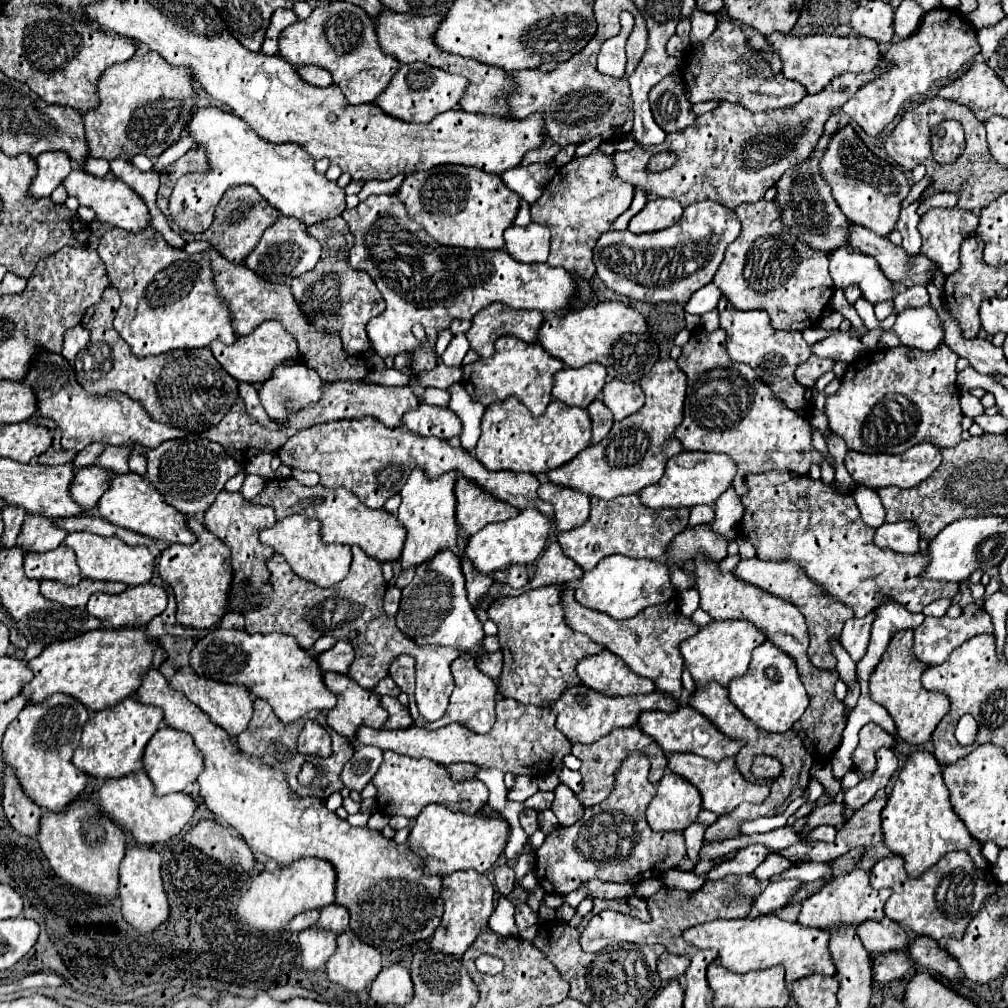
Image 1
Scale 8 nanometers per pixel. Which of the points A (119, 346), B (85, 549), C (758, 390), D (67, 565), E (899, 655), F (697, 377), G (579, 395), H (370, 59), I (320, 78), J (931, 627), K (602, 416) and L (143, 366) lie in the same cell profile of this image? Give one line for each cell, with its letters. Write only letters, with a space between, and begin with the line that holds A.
A L
B
C F
D
E
G
H
I
J
K

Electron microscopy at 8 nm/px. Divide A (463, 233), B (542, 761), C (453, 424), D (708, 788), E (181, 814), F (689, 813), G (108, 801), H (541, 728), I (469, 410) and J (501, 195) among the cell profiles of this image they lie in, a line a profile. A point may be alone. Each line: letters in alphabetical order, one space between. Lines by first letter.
A J
B H
C
D
E G
F
I

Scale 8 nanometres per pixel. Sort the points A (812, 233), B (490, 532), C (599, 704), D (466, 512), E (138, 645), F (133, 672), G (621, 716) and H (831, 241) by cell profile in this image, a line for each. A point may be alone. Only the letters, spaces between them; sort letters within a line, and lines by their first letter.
A H
B
C G
D
E F

